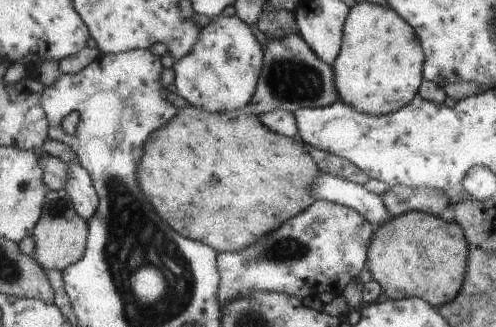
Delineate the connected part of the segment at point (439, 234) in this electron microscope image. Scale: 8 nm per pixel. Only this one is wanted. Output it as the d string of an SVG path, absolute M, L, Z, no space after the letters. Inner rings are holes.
M411 211L393 216L388 223L379 227L368 249L368 270L382 288L384 297L395 300L417 297L437 308L450 303L462 289L466 277L468 246L463 229L456 222L447 223L435 215Z

